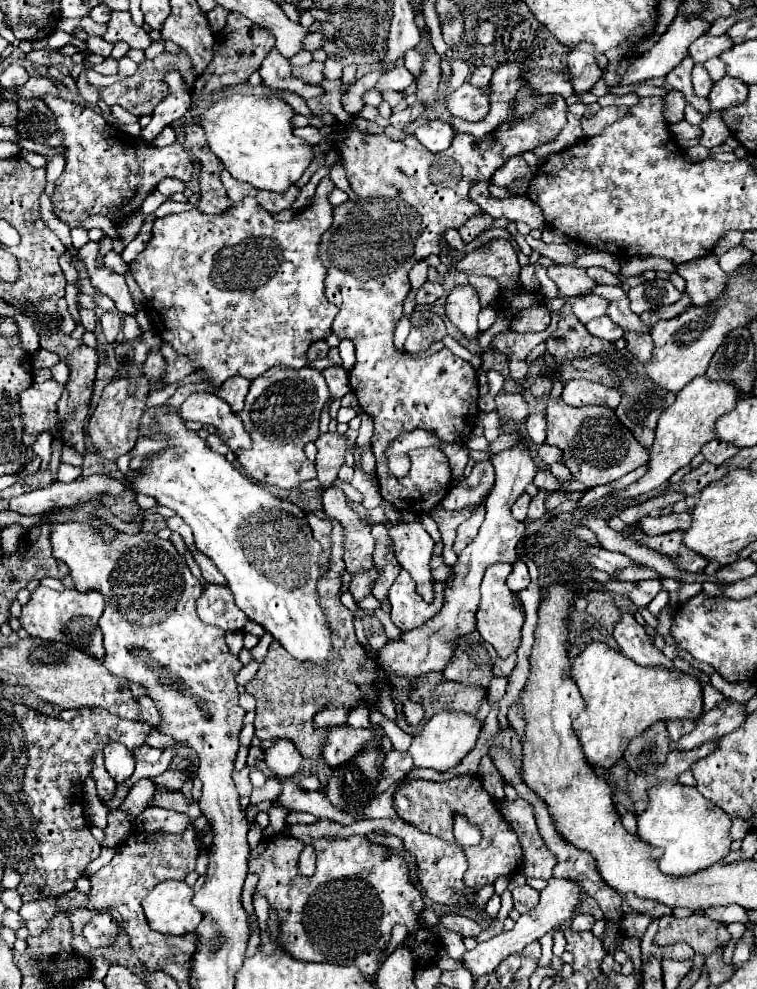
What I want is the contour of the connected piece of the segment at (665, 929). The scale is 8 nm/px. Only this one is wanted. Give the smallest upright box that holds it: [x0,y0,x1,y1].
[654,915,732,957]

